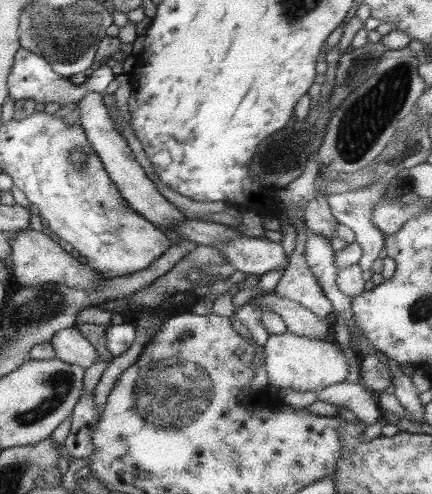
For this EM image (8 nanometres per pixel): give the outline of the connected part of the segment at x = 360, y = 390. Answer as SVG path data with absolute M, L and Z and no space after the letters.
M343 381L325 388L318 393L315 401L325 401L346 408L365 425L374 424L382 417L375 400L375 391L360 382Z

